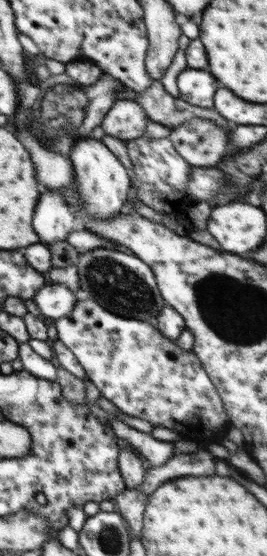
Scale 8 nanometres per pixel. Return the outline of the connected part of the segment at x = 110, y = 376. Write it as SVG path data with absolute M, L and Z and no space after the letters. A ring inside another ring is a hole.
M77 300L68 315L56 319L55 326L57 337L77 357L87 378L101 391L102 397L112 401L122 413L146 419L154 427L167 427L182 438L190 438L219 451L219 438L225 437L230 426L229 415L193 349L184 351L176 341L162 335L158 328L148 322L118 317L94 300Z

